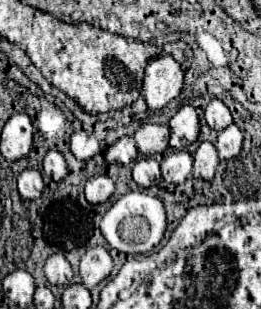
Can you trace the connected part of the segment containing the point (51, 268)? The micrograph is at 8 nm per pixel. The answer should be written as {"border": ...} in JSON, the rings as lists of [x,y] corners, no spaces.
{"border":[[[52,254],[48,256],[46,264],[44,264],[44,272],[46,272],[46,278],[50,284],[56,284],[56,286],[66,286],[72,282],[72,268],[70,268],[70,262],[62,256],[62,254]]]}

